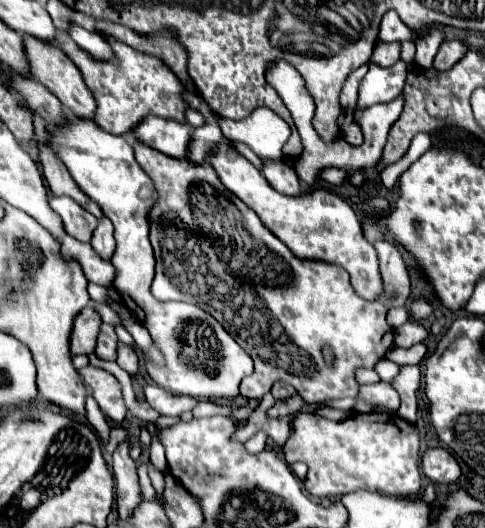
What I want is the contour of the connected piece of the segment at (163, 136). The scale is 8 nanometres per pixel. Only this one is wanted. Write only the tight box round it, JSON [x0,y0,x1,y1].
[133,114,193,156]

